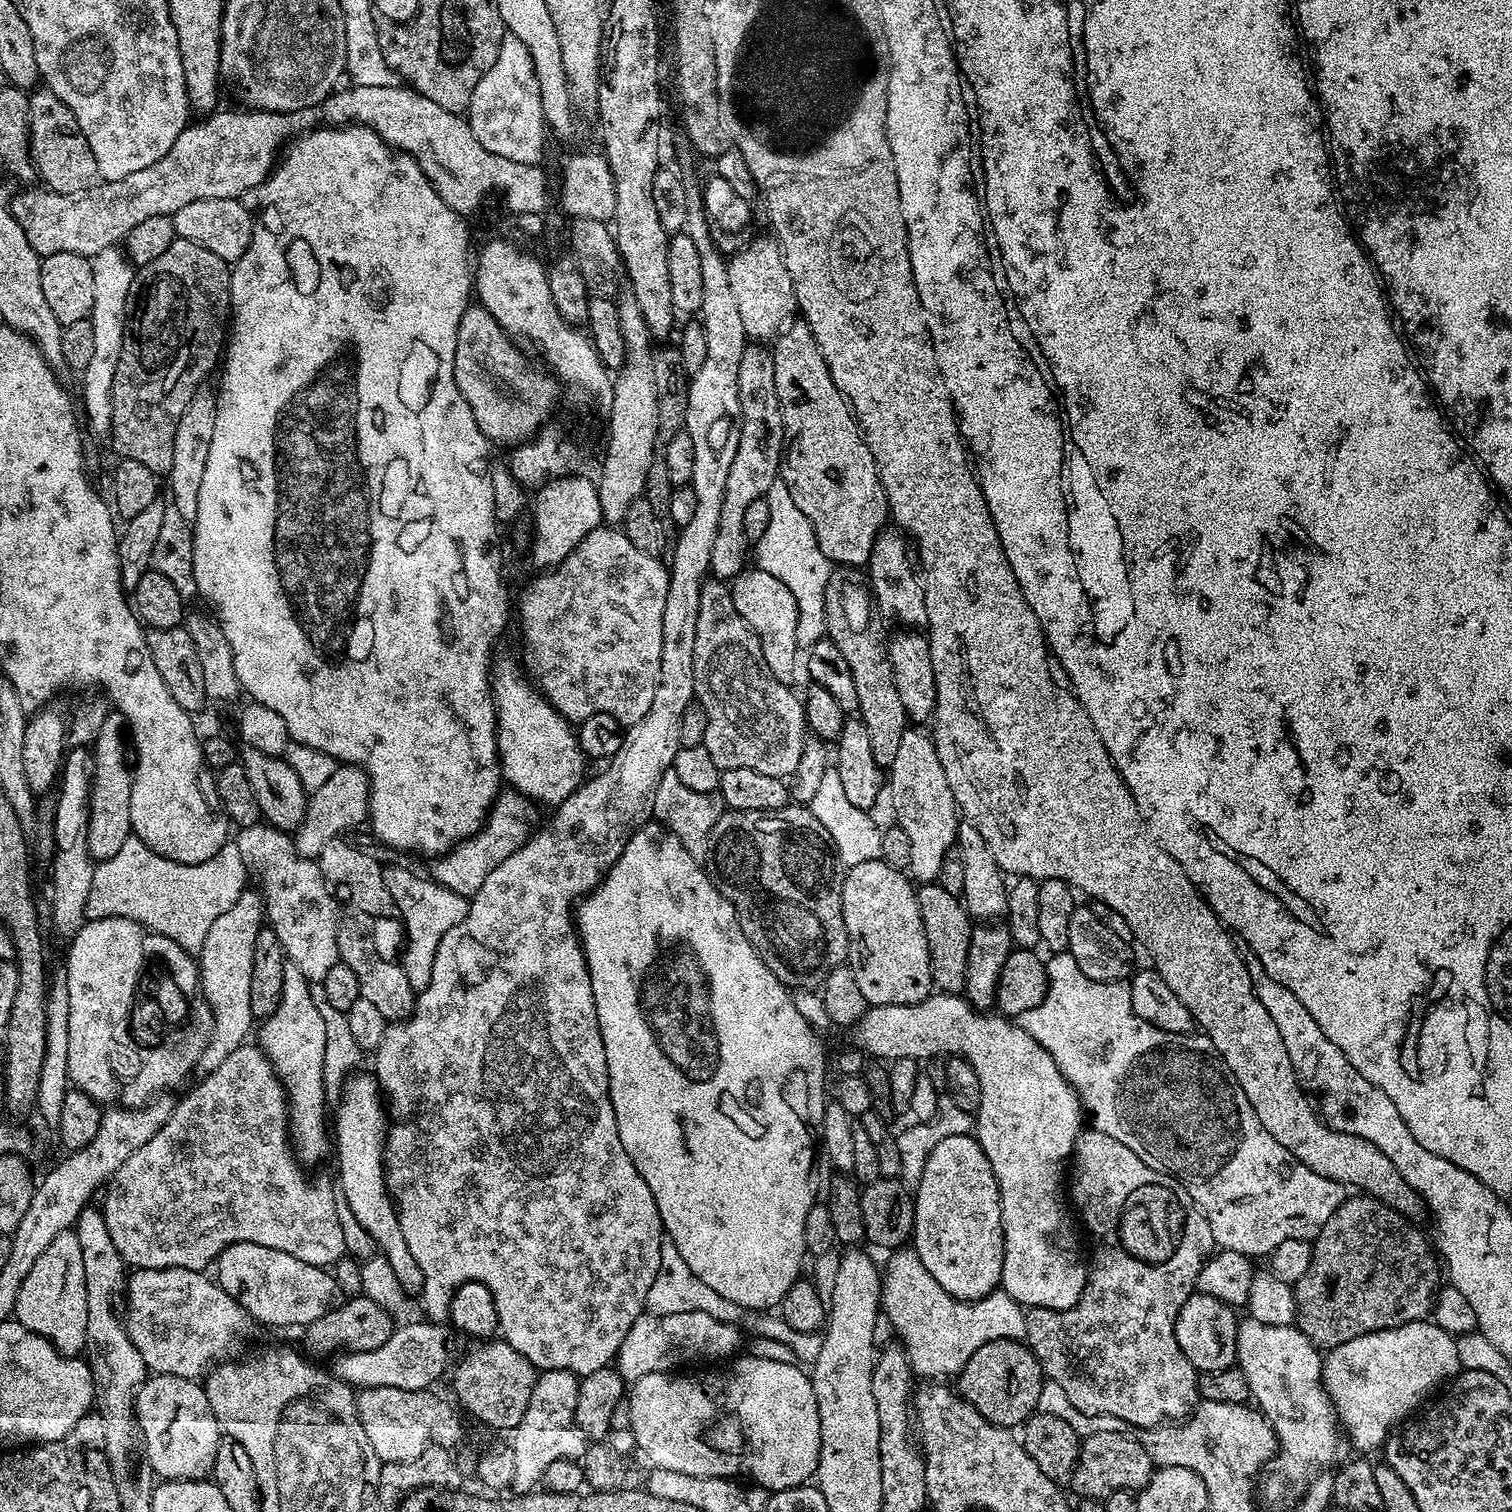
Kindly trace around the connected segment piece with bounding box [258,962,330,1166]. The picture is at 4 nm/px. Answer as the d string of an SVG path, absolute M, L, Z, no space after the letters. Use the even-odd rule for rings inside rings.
M288 963L278 1010L259 1025L258 1046L268 1055L272 1069L288 1093L288 1127L294 1151L301 1165L316 1164L330 1152L330 1128L324 1125L326 1108L323 1086L323 1055L326 1047L325 1023L310 998L309 981L298 966Z

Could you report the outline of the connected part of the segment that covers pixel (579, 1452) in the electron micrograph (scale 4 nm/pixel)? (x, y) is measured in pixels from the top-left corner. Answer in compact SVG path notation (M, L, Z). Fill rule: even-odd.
M544 1370L537 1375L536 1385L530 1394L530 1406L526 1406L526 1414L522 1414L522 1422L511 1433L512 1444L510 1451L514 1462L514 1478L512 1488L517 1493L531 1493L543 1481L550 1462L559 1460L579 1461L584 1455L586 1437L576 1426L576 1407L578 1406L578 1392L580 1380L573 1372L566 1370Z

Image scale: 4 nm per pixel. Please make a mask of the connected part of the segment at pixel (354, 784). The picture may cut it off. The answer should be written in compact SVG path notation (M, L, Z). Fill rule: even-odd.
M340 764L333 776L309 795L305 818L294 832L296 853L305 860L316 860L324 853L326 842L337 839L347 828L367 820L368 773L355 764Z

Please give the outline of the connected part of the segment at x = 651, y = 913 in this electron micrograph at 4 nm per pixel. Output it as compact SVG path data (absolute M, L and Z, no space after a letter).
M655 822L645 824L628 837L628 844L616 859L616 865L600 881L599 888L579 901L574 912L606 1050L608 1093L618 1122L618 1138L622 1138L630 1162L634 1162L638 1174L642 1174L646 1186L650 1186L654 1202L658 1202L658 1214L664 1223L667 1239L678 1246L678 1254L682 1254L686 1266L690 1266L706 1286L722 1294L722 1298L730 1298L730 1302L745 1310L772 1310L784 1301L786 1290L801 1279L800 1267L806 1260L803 1231L806 1216L814 1203L812 1163L816 1160L816 1152L818 1156L814 1130L819 1129L824 1117L824 1075L828 1068L830 1072L830 1064L824 1061L824 1048L816 1029L800 1019L792 1001L792 992L766 966L757 945L748 941L749 933L740 929L740 922L737 905L717 890L705 865L691 856L669 828Z

